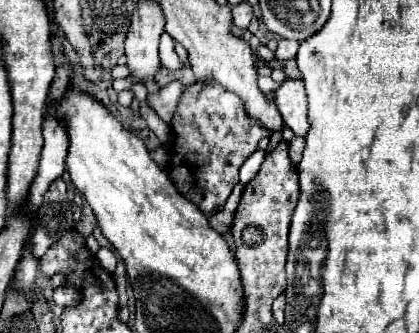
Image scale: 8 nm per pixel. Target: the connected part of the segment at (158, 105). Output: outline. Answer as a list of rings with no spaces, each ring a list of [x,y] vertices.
[[[175,80],[175,82],[167,84],[165,88],[159,88],[157,92],[147,94],[147,104],[157,116],[161,116],[161,120],[171,124],[173,110],[177,106],[177,100],[181,94],[183,94],[183,86],[181,86],[181,82]]]

